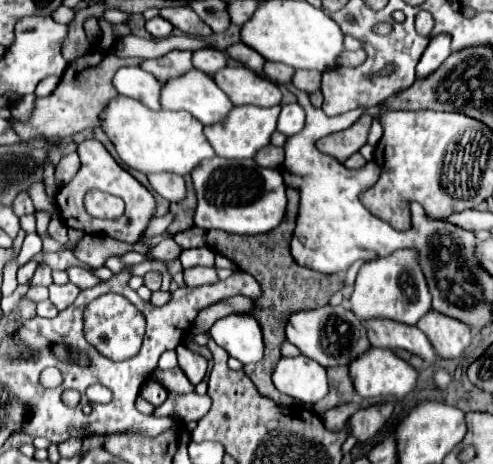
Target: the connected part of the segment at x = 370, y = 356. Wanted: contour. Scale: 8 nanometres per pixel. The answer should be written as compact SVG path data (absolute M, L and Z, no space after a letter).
M372 347L368 353L364 353L364 357L350 363L350 377L352 377L356 393L362 399L370 399L370 397L388 399L388 397L392 397L396 401L402 401L404 397L408 397L416 389L416 383L418 383L418 371L412 369L412 365L408 365L406 361L396 357L394 351L376 349L376 347Z

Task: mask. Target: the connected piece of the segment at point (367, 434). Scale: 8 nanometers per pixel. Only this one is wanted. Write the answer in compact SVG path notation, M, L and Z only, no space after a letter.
M382 403L382 405L370 405L366 409L358 409L348 419L350 435L356 437L358 443L370 441L384 427L384 423L388 421L388 417L392 415L392 409L394 409L392 403L388 403L388 405L386 403Z

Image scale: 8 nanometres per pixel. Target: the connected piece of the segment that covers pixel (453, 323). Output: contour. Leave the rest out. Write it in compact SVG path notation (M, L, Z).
M428 311L418 323L442 359L458 359L472 343L472 329L448 315Z

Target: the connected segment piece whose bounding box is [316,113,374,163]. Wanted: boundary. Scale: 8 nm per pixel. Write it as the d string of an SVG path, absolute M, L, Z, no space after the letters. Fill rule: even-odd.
M364 113L350 129L344 129L340 133L330 133L328 137L322 137L320 141L316 141L316 149L320 149L320 153L328 153L330 157L336 157L340 163L344 163L352 153L356 153L362 145L366 145L372 121L374 121L374 117Z

